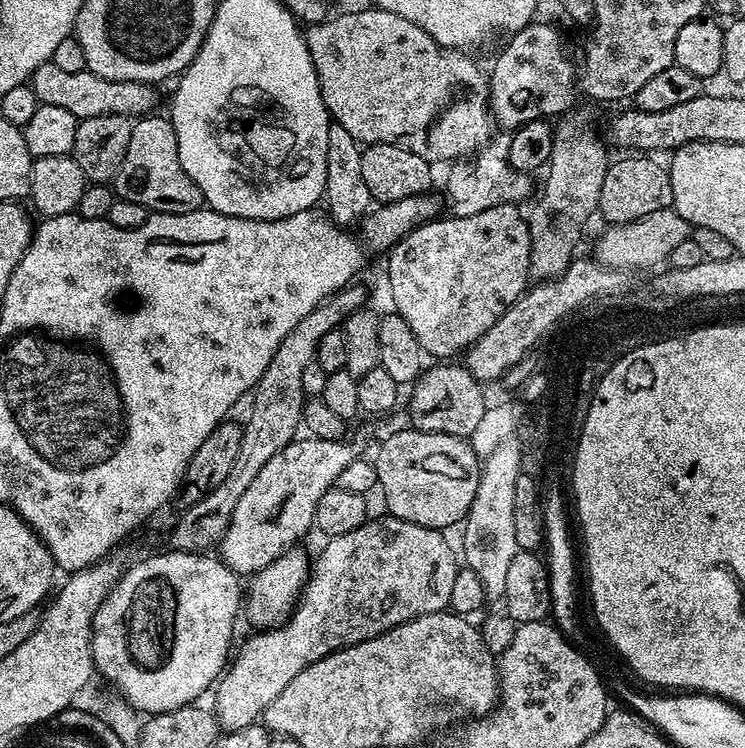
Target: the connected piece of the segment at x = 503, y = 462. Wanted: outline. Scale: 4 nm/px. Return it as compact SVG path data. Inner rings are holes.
M505 437L483 461L476 497L462 524L463 561L482 578L485 595L491 601L503 599L507 569L514 554L519 552L514 531L514 501L521 464L522 450L517 441L513 437Z

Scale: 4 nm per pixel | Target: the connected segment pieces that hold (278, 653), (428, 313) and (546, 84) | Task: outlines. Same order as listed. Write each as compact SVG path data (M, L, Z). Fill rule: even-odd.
M391 514L385 520L369 519L368 523L350 530L350 534L331 537L328 544L314 560L310 575L291 616L274 628L257 631L244 645L235 649L226 671L215 685L216 723L224 732L237 732L257 723L263 717L266 706L286 690L294 674L302 674L306 666L326 658L338 648L349 644L361 644L372 636L380 636L394 626L416 620L426 614L443 612L450 605L450 590L454 590L454 578L458 571L458 556L452 553L443 531L427 528L409 520L400 520Z
M503 204L502 206L494 206L490 210L482 210L482 214L470 214L469 216L449 215L448 220L445 218L437 218L428 224L418 226L414 231L399 240L398 243L392 245L388 256L388 288L392 291L392 304L395 315L404 319L406 326L410 326L410 330L414 330L414 338L418 338L418 342L424 348L425 353L432 358L456 358L465 350L472 347L478 338L482 338L482 334L486 334L486 330L490 330L490 326L494 326L494 322L498 322L498 318L502 318L502 314L515 302L524 295L526 287L529 285L529 268L530 262L530 234L528 233L528 221L525 213L520 213L521 209L515 204Z
M521 28L490 67L488 107L493 121L515 130L531 120L559 117L573 107L576 72L564 53L564 40L552 28Z

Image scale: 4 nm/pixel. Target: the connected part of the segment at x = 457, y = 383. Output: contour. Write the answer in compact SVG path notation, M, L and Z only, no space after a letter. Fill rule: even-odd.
M436 362L425 367L420 377L411 385L412 397L408 412L412 415L411 427L420 432L441 432L451 436L470 438L478 430L478 421L486 407L481 381L474 379L460 362Z

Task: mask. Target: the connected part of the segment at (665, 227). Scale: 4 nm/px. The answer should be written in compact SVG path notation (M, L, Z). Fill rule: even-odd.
M673 207L654 210L654 214L646 214L646 218L638 218L629 224L613 224L605 229L596 240L594 259L596 263L613 270L652 268L660 263L663 265L670 250L690 238L690 225Z

